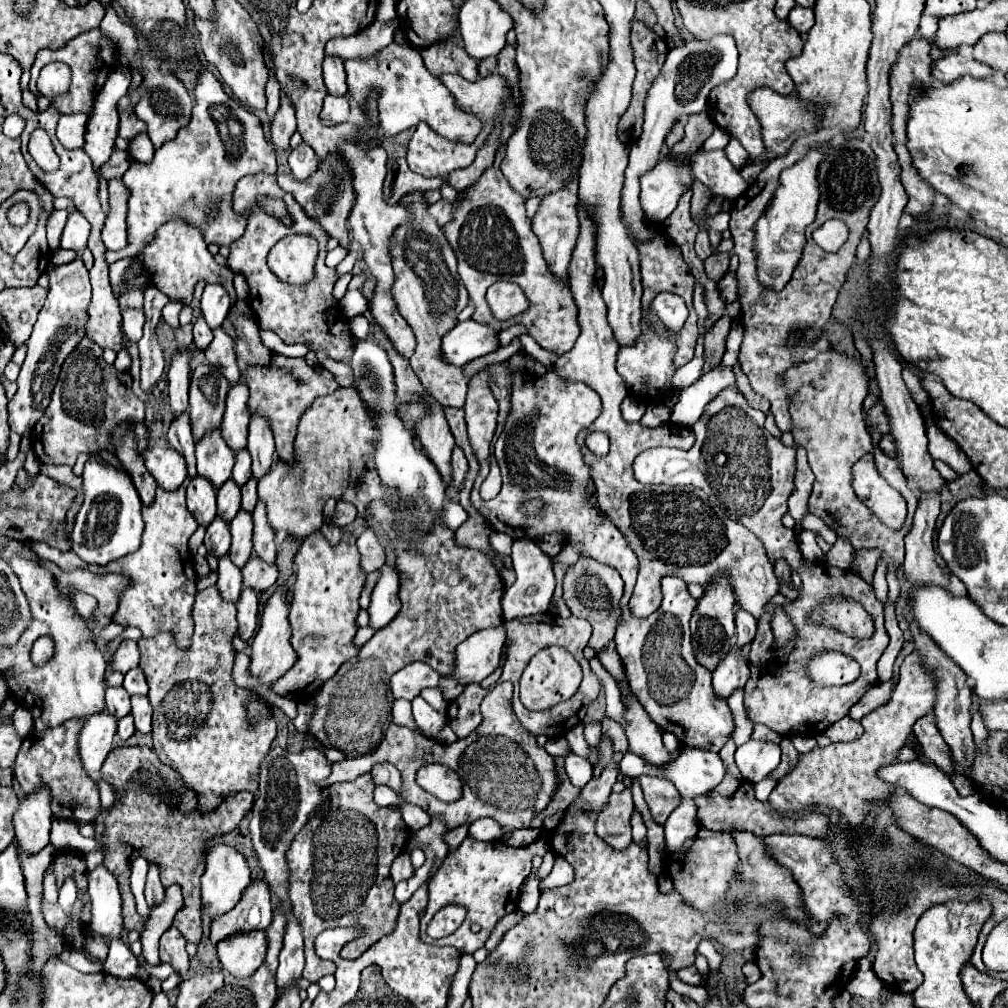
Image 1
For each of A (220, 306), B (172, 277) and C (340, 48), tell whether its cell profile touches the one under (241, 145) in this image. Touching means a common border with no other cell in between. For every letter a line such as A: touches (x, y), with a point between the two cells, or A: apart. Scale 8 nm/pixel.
A: apart
B: touches (167, 222)
C: apart

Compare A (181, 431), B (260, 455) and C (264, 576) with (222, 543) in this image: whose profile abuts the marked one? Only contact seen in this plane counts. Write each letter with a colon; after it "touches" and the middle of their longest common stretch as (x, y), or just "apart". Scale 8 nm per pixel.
A: apart
B: apart
C: apart

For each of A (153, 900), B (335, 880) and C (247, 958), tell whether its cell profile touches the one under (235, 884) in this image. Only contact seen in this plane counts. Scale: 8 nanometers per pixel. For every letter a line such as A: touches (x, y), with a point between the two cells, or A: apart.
A: apart
B: apart
C: apart

